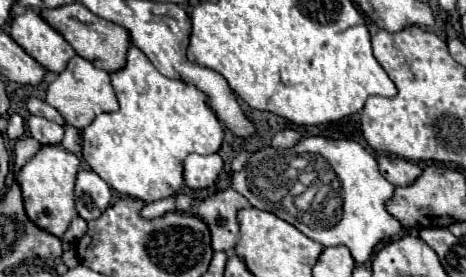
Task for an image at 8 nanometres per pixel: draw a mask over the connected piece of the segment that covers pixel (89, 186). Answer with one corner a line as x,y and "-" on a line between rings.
80,170
74,188
76,210
84,220
94,220
110,206
112,190
110,186
94,172
94,170

